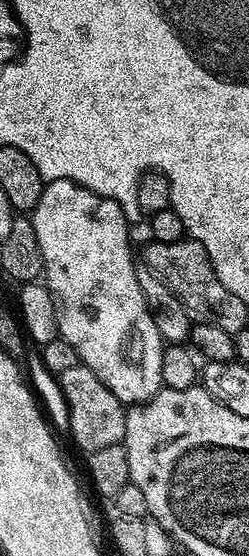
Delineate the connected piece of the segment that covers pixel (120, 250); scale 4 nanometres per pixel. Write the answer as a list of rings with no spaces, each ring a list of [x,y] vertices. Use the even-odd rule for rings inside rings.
[[[52,179],[44,186],[41,201],[37,201],[29,218],[43,258],[45,286],[57,300],[59,338],[77,349],[80,364],[93,369],[93,373],[105,381],[113,397],[125,405],[146,404],[163,387],[161,357],[165,340],[157,325],[153,325],[141,285],[137,285],[137,263],[131,260],[131,235],[127,232],[129,224],[125,213],[114,201],[101,198],[82,183]]]

